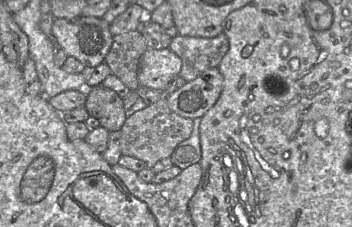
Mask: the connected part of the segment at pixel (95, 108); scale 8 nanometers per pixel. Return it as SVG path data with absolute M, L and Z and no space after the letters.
M103 85L86 89L86 93L85 108L89 115L96 118L100 126L109 132L120 130L127 118L122 98Z

